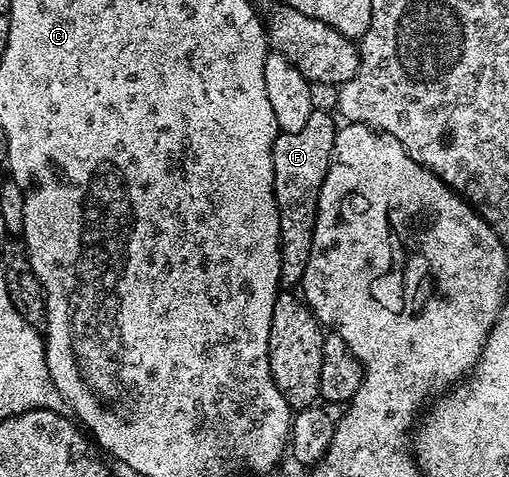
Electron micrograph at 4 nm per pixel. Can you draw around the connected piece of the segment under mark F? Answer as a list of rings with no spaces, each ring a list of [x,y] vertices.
[[[313,112],[311,118],[307,118],[307,123],[303,130],[294,132],[278,131],[273,149],[271,150],[271,162],[273,163],[273,193],[277,199],[277,213],[281,224],[301,224],[297,228],[287,228],[281,226],[281,232],[297,232],[297,234],[281,234],[281,259],[297,260],[304,262],[311,254],[311,242],[313,241],[313,227],[317,217],[317,199],[321,193],[321,183],[323,178],[327,178],[327,170],[331,162],[331,154],[335,146],[335,138],[339,127],[338,121],[333,121],[334,117],[327,112]]]

